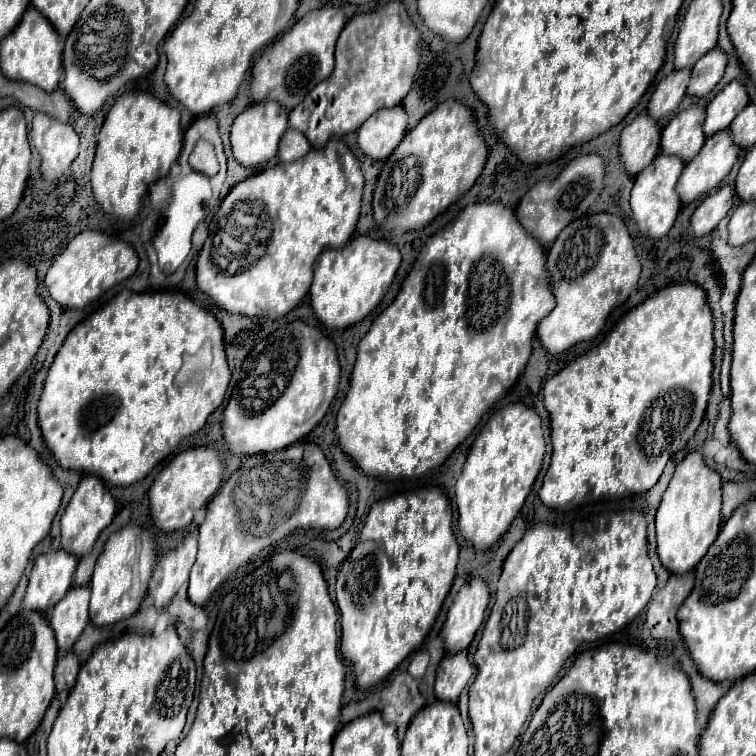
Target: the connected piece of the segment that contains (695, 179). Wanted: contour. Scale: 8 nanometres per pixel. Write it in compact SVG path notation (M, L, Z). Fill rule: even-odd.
M730 131L716 133L708 137L700 153L686 163L676 191L684 205L700 199L702 195L714 191L720 181L730 173L738 159L738 147L732 143Z

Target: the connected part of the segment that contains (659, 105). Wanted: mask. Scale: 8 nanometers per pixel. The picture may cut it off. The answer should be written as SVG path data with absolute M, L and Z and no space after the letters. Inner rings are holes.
M680 69L680 71L672 71L668 77L664 77L656 91L650 97L648 103L648 115L658 121L660 117L670 115L672 111L678 109L682 97L686 95L686 87L690 81L690 71L688 69Z

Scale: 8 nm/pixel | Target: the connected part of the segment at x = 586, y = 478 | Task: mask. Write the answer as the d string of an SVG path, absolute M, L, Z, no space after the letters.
M676 283L676 285L668 285L662 291L658 291L656 295L648 297L644 303L640 303L638 307L634 307L630 313L626 313L613 327L613 329L605 336L604 341L600 345L596 345L592 351L588 351L586 355L578 357L576 361L572 361L570 365L566 365L562 371L558 371L556 375L552 375L546 385L544 385L544 407L550 413L550 429L552 429L552 463L550 469L544 477L544 485L540 489L540 499L544 505L556 509L556 511L570 511L581 507L589 502L598 501L607 496L616 495L640 495L646 493L648 489L652 489L666 463L672 459L674 453L682 451L688 443L688 439L696 433L698 425L702 423L704 411L706 411L706 403L710 399L710 389L712 389L712 353L714 353L714 321L712 321L712 311L708 307L706 301L706 293L702 287L694 285L694 283Z

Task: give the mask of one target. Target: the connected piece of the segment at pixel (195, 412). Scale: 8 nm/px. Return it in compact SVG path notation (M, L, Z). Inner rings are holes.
M122 291L118 297L114 297L106 307L92 313L84 321L80 321L70 335L66 337L64 345L54 357L54 363L48 369L42 395L38 399L38 425L42 429L42 439L58 465L62 469L74 469L80 473L96 475L102 481L110 485L132 485L140 479L144 479L160 461L164 461L186 437L196 435L204 425L208 415L218 409L224 401L226 387L230 383L230 369L226 363L226 351L224 351L224 333L216 317L202 307L198 307L190 297L182 293L172 291L158 291L158 293L134 293L134 291ZM202 351L202 367L195 362L195 355Z

